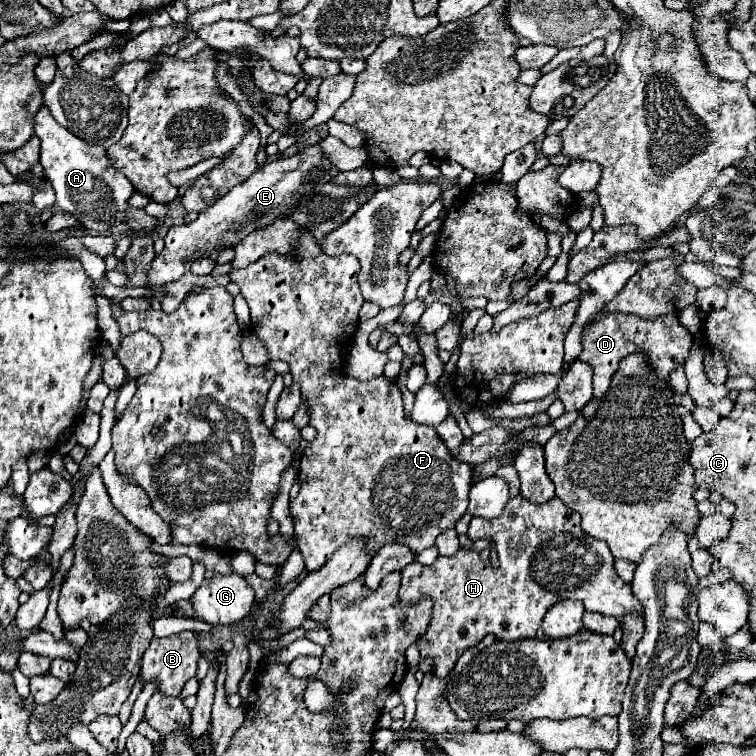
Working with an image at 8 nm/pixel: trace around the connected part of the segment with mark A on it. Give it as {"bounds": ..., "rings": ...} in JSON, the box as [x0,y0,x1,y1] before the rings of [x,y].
{"bounds":[34,106,156,234],"rings":[[[42,106],[34,118],[34,132],[42,142],[40,164],[46,170],[46,178],[56,190],[56,206],[68,214],[74,214],[88,230],[106,232],[108,234],[124,234],[124,232],[140,232],[154,230],[156,218],[148,216],[144,210],[130,208],[126,202],[134,194],[130,180],[116,172],[106,158],[106,150],[102,146],[92,146],[70,130],[60,126],[50,110]]]}

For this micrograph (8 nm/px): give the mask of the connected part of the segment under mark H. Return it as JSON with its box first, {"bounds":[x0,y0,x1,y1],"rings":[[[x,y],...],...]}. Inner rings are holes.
{"bounds":[400,494,644,678],"rings":[[[520,494],[512,498],[504,510],[504,514],[496,520],[472,518],[468,528],[470,540],[492,540],[498,550],[498,566],[490,560],[482,560],[478,550],[460,548],[454,556],[438,556],[430,566],[420,562],[412,562],[402,570],[402,586],[400,600],[406,604],[416,604],[420,598],[432,600],[432,620],[426,632],[416,640],[422,660],[434,660],[434,674],[438,678],[446,678],[454,668],[458,656],[478,644],[486,634],[494,634],[496,640],[520,640],[534,638],[540,630],[540,622],[544,620],[546,610],[550,610],[556,602],[562,600],[580,600],[588,612],[600,612],[604,616],[612,616],[618,622],[624,620],[626,614],[644,614],[644,606],[632,594],[632,586],[626,584],[614,570],[614,558],[604,540],[596,540],[580,528],[580,514],[564,506],[560,498],[552,498],[552,502],[534,504],[522,498]]]}

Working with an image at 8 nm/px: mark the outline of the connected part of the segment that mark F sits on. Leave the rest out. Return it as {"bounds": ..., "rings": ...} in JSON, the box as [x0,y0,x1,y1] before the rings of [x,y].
{"bounds":[230,230,472,570],"rings":[[[300,230],[300,236],[296,238],[296,250],[294,254],[264,254],[260,256],[256,262],[248,264],[242,270],[232,270],[230,272],[230,280],[236,282],[240,286],[240,294],[246,298],[248,306],[250,306],[250,318],[252,318],[252,330],[258,336],[258,340],[266,346],[270,360],[284,360],[290,366],[290,374],[294,378],[294,382],[298,382],[302,386],[302,400],[304,406],[308,410],[310,416],[310,426],[316,428],[316,438],[306,446],[302,458],[300,458],[300,472],[298,472],[298,480],[300,480],[300,494],[296,500],[290,502],[290,512],[296,518],[294,524],[294,538],[298,544],[298,550],[304,556],[304,564],[306,568],[312,570],[320,570],[336,550],[340,550],[340,546],[344,546],[344,542],[352,542],[356,538],[362,538],[366,542],[366,552],[370,552],[372,556],[376,554],[376,550],[380,550],[380,546],[386,546],[388,542],[400,542],[404,546],[408,546],[414,554],[420,554],[424,548],[434,546],[436,536],[446,530],[446,528],[454,528],[456,520],[466,514],[468,508],[468,492],[472,486],[472,466],[466,462],[458,462],[450,450],[444,446],[444,442],[440,442],[436,428],[430,426],[420,426],[412,420],[406,418],[404,414],[404,406],[402,406],[402,392],[398,390],[398,386],[394,382],[390,382],[384,376],[376,376],[374,380],[368,382],[360,382],[352,376],[346,374],[346,352],[350,348],[354,330],[358,326],[358,312],[364,304],[364,298],[360,294],[360,286],[358,286],[358,272],[360,272],[360,262],[354,256],[348,254],[340,254],[340,256],[326,256],[314,242],[312,232],[310,230]]]}

